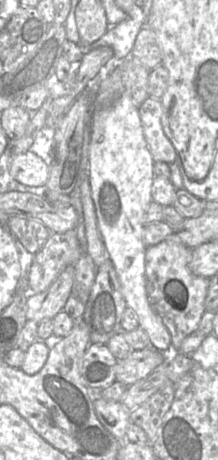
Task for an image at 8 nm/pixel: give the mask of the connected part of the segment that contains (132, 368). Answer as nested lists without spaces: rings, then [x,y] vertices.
[[[153,347],[132,350],[127,357],[118,360],[116,380],[130,386],[150,375],[164,361],[164,353]]]

